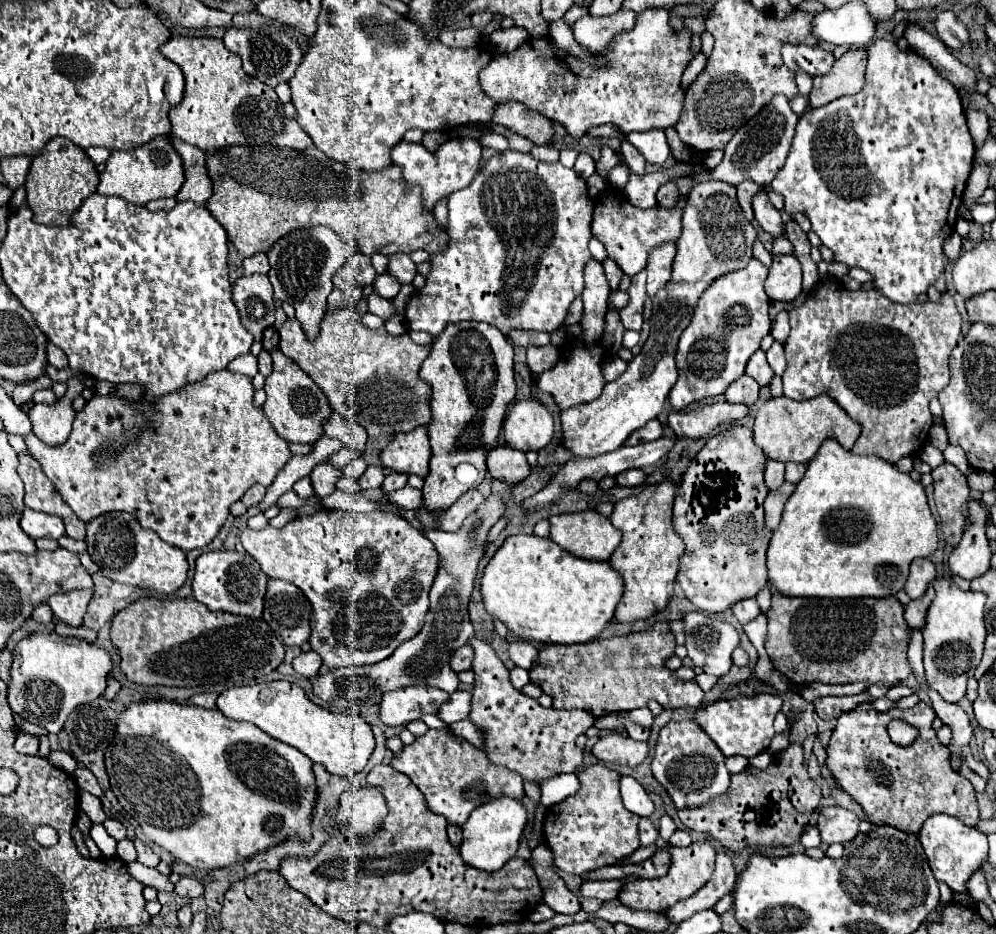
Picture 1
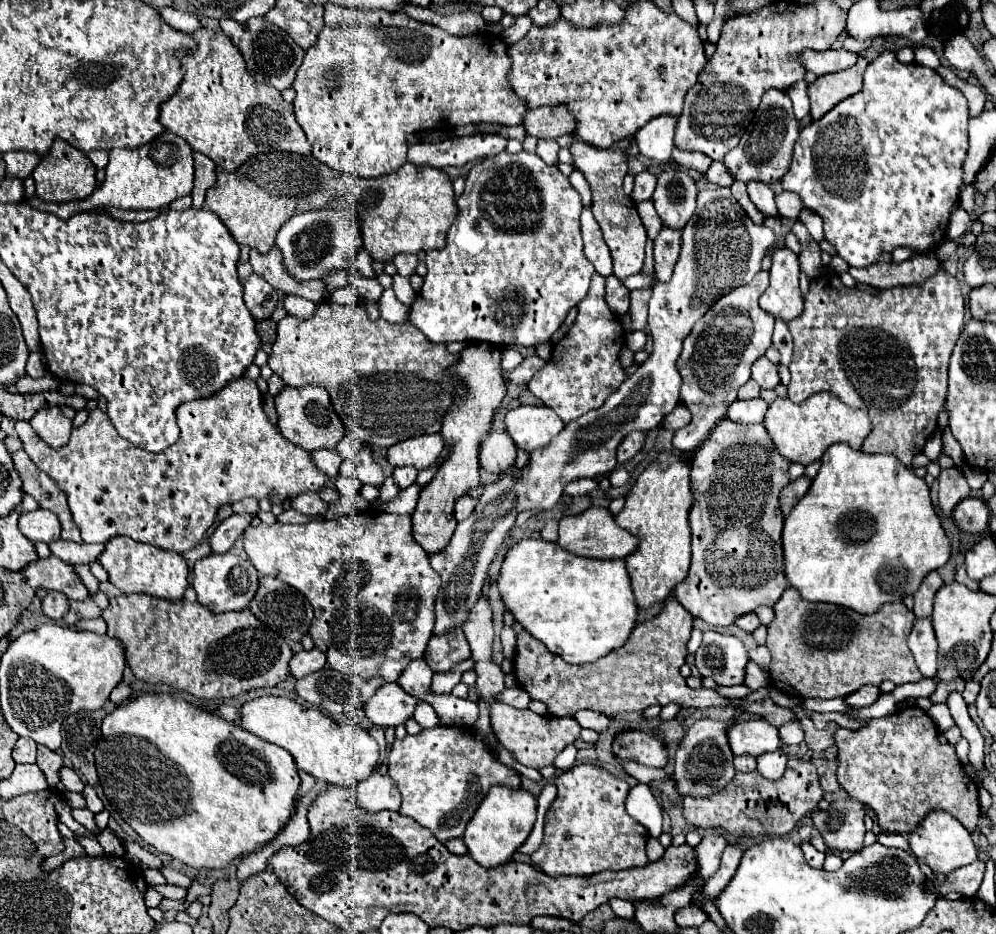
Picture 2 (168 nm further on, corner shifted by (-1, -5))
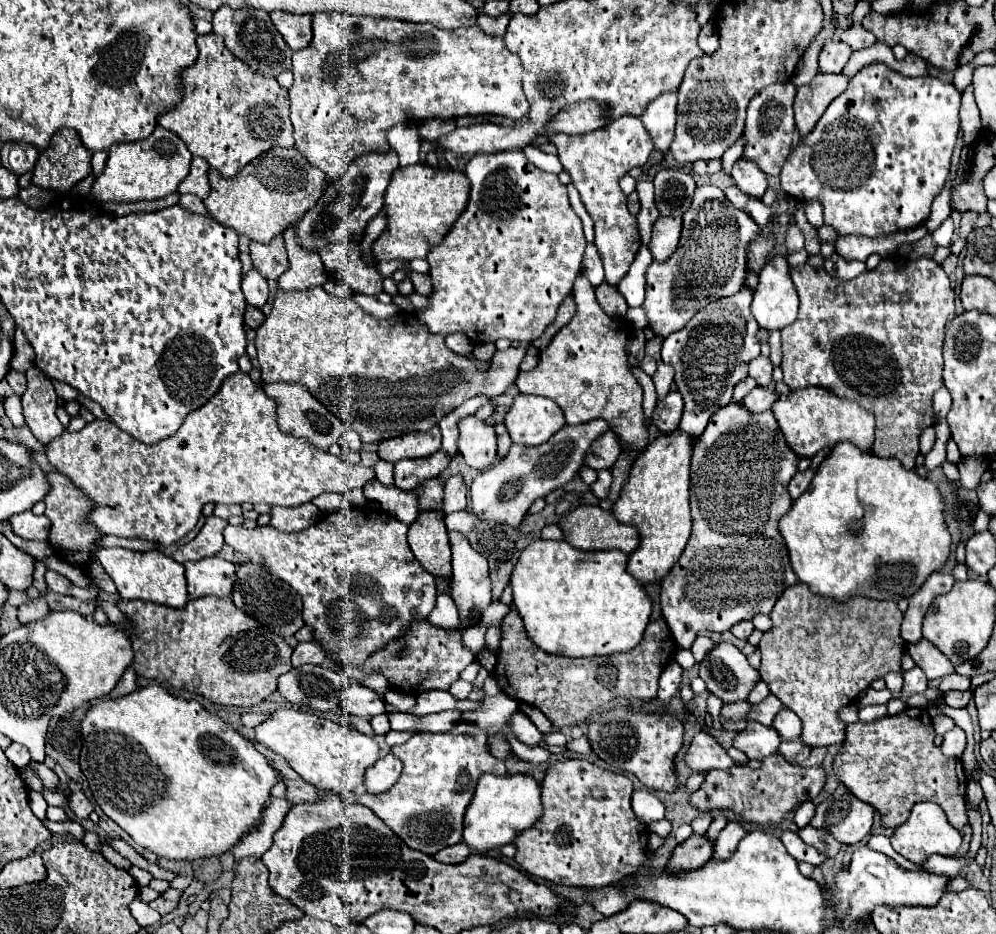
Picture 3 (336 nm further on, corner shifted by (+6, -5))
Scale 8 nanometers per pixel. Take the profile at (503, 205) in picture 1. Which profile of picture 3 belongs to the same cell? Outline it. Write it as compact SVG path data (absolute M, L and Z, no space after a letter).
M520 149L474 155L466 163L464 175L470 181L470 199L468 199L468 205L462 211L462 215L456 219L456 223L452 225L452 229L448 231L448 235L442 239L442 243L438 247L432 247L430 253L426 255L426 261L430 265L428 277L432 281L432 293L428 295L428 305L422 307L422 309L416 309L416 317L418 317L418 321L422 325L426 325L426 329L430 333L438 333L438 335L444 335L444 337L450 335L450 333L464 333L474 343L496 343L498 339L532 343L532 341L536 341L544 333L544 329L550 323L554 323L554 317L556 317L556 311L558 311L560 303L572 293L574 279L582 273L582 255L584 255L584 247L586 247L586 239L584 239L584 233L582 233L582 221L572 211L566 187L558 181L558 175L552 175L552 173L546 173L546 171L534 167L534 163L530 163L522 155Z

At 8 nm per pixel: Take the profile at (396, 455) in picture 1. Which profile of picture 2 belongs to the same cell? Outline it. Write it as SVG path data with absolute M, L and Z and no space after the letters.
M441 433L419 435L419 437L405 439L401 443L395 443L393 447L389 447L387 461L393 467L413 465L415 469L427 469L439 457L443 445L445 445L445 441L441 439Z

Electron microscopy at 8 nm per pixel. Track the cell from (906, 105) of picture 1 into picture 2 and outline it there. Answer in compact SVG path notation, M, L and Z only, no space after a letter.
M883 51L875 61L871 61L867 65L867 69L863 73L863 91L855 93L849 99L843 99L829 113L825 113L821 119L809 123L799 133L799 139L797 139L795 151L793 151L793 163L791 163L789 171L785 173L785 177L781 179L783 189L795 191L807 209L821 215L823 225L825 225L825 239L837 247L837 255L841 255L851 267L869 267L869 265L877 263L881 253L889 253L897 247L911 247L917 253L927 253L943 239L945 229L949 225L951 209L959 203L959 187L963 183L963 161L967 157L967 147L969 147L967 119L969 119L969 115L967 115L965 95L959 89L947 85L937 75L937 71L917 65L917 63L905 65L905 63L897 61L895 53Z

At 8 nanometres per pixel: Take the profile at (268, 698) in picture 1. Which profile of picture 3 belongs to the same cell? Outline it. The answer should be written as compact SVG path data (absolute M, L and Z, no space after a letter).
M276 709L266 721L254 727L254 741L266 745L270 751L282 755L288 765L308 783L320 791L356 793L362 789L364 771L378 761L378 743L354 727L322 719L314 713L296 709Z

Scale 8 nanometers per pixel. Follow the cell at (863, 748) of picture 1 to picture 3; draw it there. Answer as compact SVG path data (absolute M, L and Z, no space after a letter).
M906 707L902 713L886 715L874 723L856 721L846 727L846 739L834 757L834 773L850 793L882 815L884 827L896 829L906 823L914 803L934 801L944 809L948 821L962 829L968 823L968 779L966 773L962 775L962 761L944 757L934 745L934 737L930 715L916 707Z

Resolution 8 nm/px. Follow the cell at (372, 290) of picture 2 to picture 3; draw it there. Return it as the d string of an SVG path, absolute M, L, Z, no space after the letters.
M348 239L346 243L332 243L320 251L320 257L326 265L330 279L342 281L350 287L352 293L378 295L382 293L382 275L374 265L366 265L360 259L358 249L360 239Z

